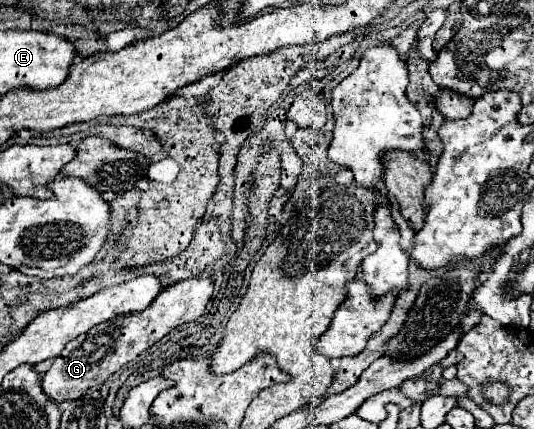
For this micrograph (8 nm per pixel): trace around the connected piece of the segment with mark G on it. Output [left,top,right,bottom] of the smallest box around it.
[42,270,214,402]

